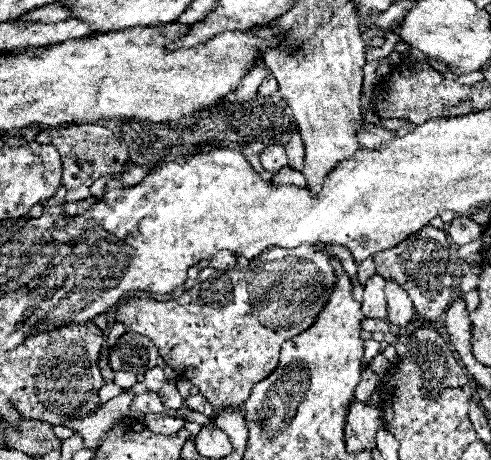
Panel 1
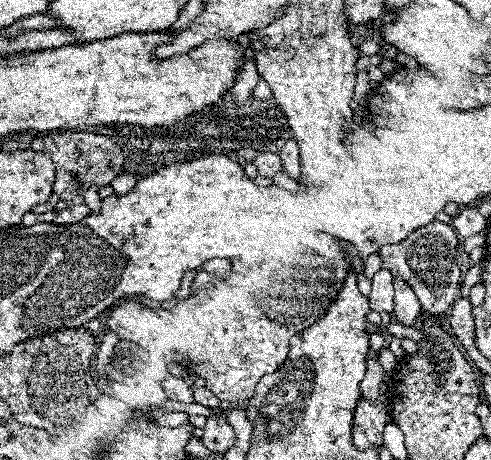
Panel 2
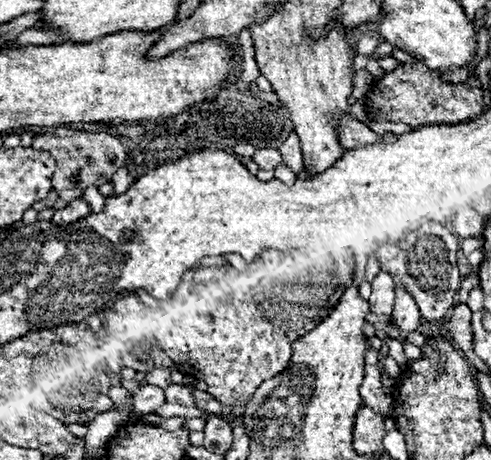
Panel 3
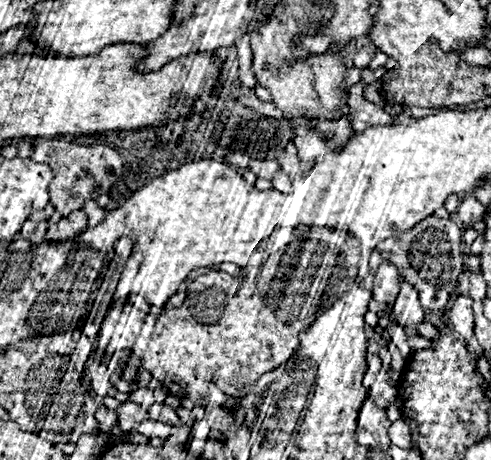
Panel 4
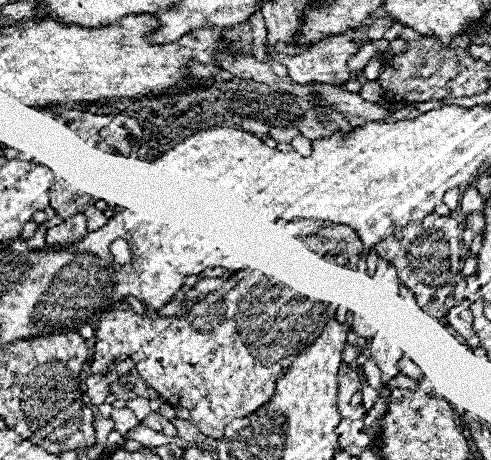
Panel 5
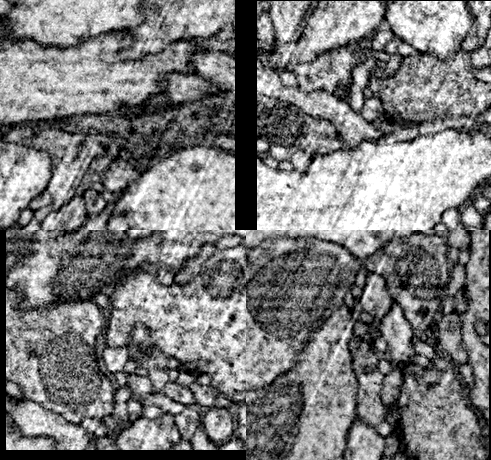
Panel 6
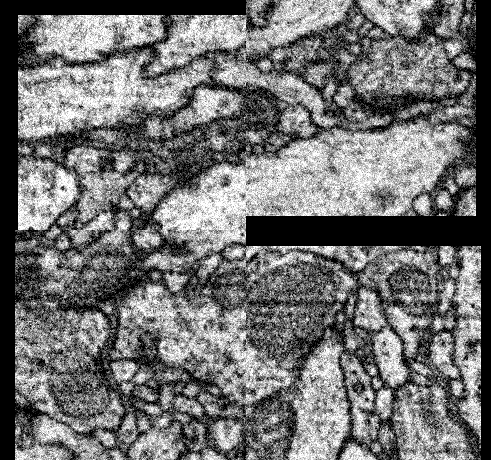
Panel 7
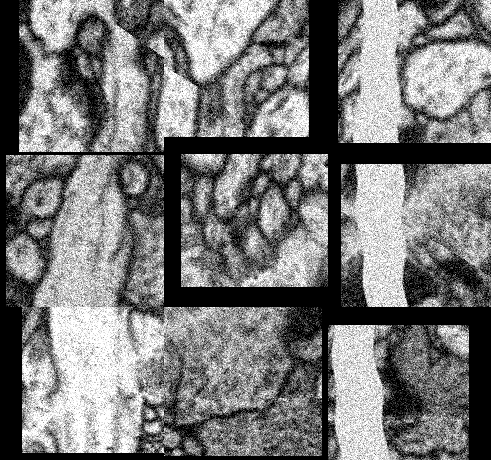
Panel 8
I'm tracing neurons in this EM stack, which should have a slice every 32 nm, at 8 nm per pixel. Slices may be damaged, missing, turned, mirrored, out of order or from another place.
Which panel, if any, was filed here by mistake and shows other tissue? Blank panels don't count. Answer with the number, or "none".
8

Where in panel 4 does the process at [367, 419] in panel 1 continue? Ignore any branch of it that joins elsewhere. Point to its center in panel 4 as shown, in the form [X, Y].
[373, 426]

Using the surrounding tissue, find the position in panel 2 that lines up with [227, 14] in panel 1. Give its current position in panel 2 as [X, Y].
[220, 21]

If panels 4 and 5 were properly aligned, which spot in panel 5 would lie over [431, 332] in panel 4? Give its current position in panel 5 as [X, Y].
[410, 367]

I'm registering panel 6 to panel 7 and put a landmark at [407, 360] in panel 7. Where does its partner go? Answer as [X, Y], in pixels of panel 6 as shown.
[415, 344]

